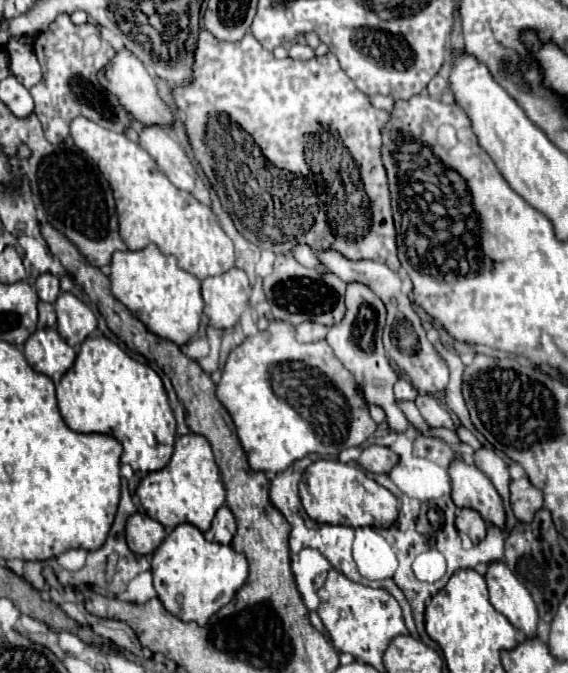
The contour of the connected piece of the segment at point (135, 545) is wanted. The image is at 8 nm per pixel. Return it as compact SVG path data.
M140 512L130 516L130 520L126 524L126 542L132 552L152 554L164 538L166 538L166 530L156 520L152 520Z

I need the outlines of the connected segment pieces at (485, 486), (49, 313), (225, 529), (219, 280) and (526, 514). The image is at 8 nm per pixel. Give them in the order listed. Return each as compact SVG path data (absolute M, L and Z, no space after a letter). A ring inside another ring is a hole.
M456 460L448 474L452 478L452 500L458 508L474 508L488 524L500 530L506 528L502 498L484 472Z
M40 302L38 304L38 328L54 328L56 326L56 312L54 312L54 306L52 304L46 304L46 302Z
M222 506L214 520L212 520L212 528L204 534L206 540L210 542L218 542L218 544L230 544L232 538L234 538L234 532L236 532L236 520L234 520L234 514L230 512L228 506Z
M232 268L220 276L202 280L202 298L204 314L208 316L210 326L218 330L234 328L248 308L250 282L244 270Z
M520 478L510 482L510 502L514 516L520 522L530 522L534 514L542 508L542 494L530 484L528 478Z

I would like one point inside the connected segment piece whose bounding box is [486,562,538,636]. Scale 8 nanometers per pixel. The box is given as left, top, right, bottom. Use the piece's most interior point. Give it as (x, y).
(508, 596)

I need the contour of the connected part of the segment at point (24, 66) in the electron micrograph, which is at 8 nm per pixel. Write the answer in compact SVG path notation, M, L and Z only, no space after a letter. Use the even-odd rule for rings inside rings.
M12 38L6 44L6 50L8 50L8 56L10 56L12 76L26 88L36 86L42 80L42 70L40 70L40 64L38 64L32 48L22 44L20 40Z

